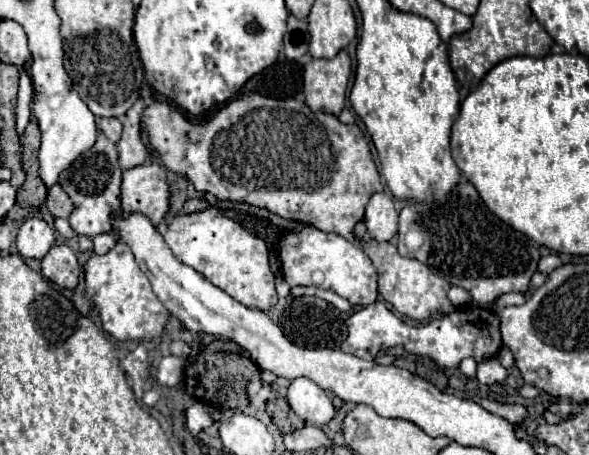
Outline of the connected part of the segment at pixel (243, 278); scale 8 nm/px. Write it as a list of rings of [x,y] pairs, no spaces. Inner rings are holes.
[[[207,208],[199,214],[183,214],[179,218],[173,218],[167,228],[165,242],[177,260],[201,272],[207,280],[211,280],[213,286],[227,292],[239,304],[257,310],[269,310],[277,304],[267,244],[261,238],[245,232],[243,226],[235,220],[219,214],[217,208]]]

